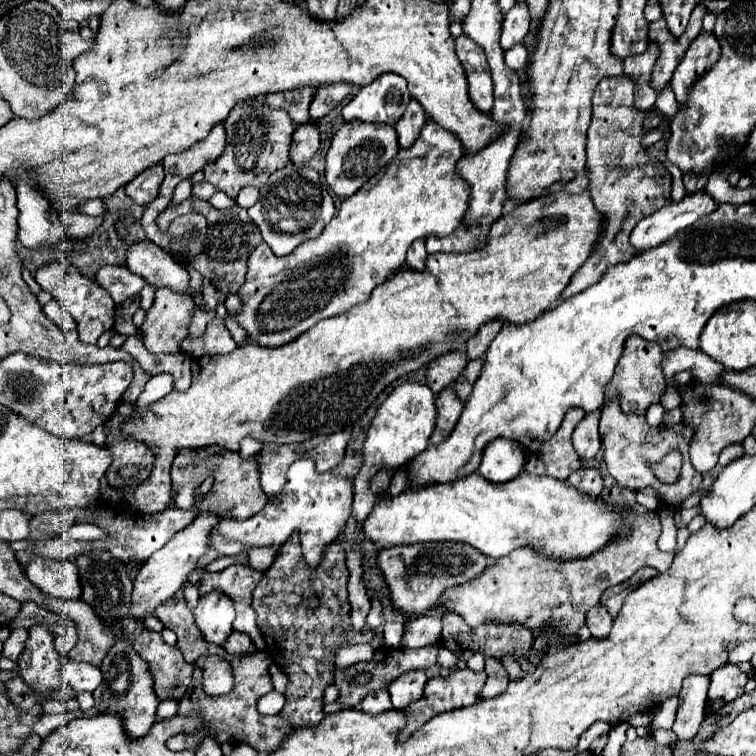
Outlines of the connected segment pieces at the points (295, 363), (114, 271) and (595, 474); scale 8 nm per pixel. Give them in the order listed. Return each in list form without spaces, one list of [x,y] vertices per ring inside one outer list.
[[[554,191],[554,193],[548,193],[548,195],[542,195],[538,199],[532,199],[528,203],[520,203],[514,207],[514,211],[510,211],[508,215],[500,217],[492,229],[490,229],[490,237],[488,237],[488,243],[482,251],[472,251],[468,255],[460,255],[460,253],[434,253],[428,257],[426,261],[426,271],[422,273],[416,273],[412,269],[406,269],[402,267],[400,273],[396,273],[392,279],[388,279],[386,283],[378,285],[374,291],[372,291],[372,297],[360,305],[354,305],[348,313],[342,313],[340,317],[332,317],[328,321],[320,321],[316,327],[308,329],[308,333],[302,333],[300,337],[296,337],[294,341],[290,341],[290,345],[282,345],[282,347],[276,347],[276,349],[262,349],[260,345],[256,343],[246,343],[246,345],[240,345],[236,347],[230,355],[224,355],[224,357],[200,357],[200,359],[192,359],[192,385],[188,391],[172,391],[170,395],[166,395],[164,399],[156,401],[156,403],[150,403],[148,409],[140,411],[138,407],[134,407],[134,413],[130,417],[128,423],[122,425],[122,435],[128,437],[128,439],[134,439],[134,441],[140,441],[144,443],[148,449],[152,449],[154,453],[154,469],[150,473],[150,477],[138,485],[132,493],[134,497],[134,505],[138,511],[142,513],[160,513],[168,507],[170,503],[170,465],[172,465],[172,459],[176,453],[180,453],[182,449],[202,449],[202,447],[210,447],[210,445],[218,445],[222,449],[228,449],[228,451],[238,451],[240,444],[244,437],[252,437],[252,439],[258,439],[262,443],[278,443],[278,445],[286,445],[286,443],[304,443],[316,435],[328,435],[328,433],[336,433],[344,427],[350,427],[354,421],[360,419],[360,415],[370,407],[370,403],[392,383],[396,381],[398,377],[402,375],[408,375],[420,367],[426,367],[432,359],[444,355],[444,353],[450,353],[450,351],[456,351],[456,349],[464,349],[466,347],[466,341],[476,335],[476,331],[488,323],[488,321],[494,321],[494,319],[502,319],[502,321],[508,321],[508,323],[514,323],[514,325],[524,325],[524,323],[530,323],[534,321],[540,313],[548,311],[554,307],[554,303],[558,301],[560,293],[564,291],[564,287],[568,285],[570,277],[584,265],[584,261],[592,255],[594,247],[598,245],[598,239],[600,239],[600,233],[602,233],[602,213],[594,207],[592,203],[592,197],[590,197],[590,191],[582,191],[582,193],[566,193],[566,191]]]
[[[102,267],[100,273],[96,275],[96,281],[102,289],[106,289],[112,297],[112,301],[116,305],[124,303],[128,297],[136,295],[142,291],[142,287],[146,285],[146,281],[140,275],[134,275],[130,269],[126,267]]]
[[[582,467],[576,473],[572,473],[566,481],[572,487],[576,487],[582,493],[588,493],[592,497],[598,497],[602,493],[602,489],[604,489],[604,479],[602,479],[600,471],[594,469],[594,467]]]

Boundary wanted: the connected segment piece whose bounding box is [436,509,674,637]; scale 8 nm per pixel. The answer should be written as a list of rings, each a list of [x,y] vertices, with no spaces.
[[[626,509],[622,515],[632,527],[630,537],[608,545],[604,551],[586,557],[584,561],[560,565],[558,561],[544,561],[544,557],[532,553],[532,549],[516,549],[510,555],[492,561],[492,565],[468,583],[444,591],[436,607],[458,613],[472,629],[482,623],[520,623],[532,631],[554,631],[556,635],[566,637],[576,635],[576,631],[584,625],[586,613],[600,603],[600,595],[608,587],[628,581],[646,565],[658,569],[660,573],[668,571],[672,565],[674,553],[662,553],[656,545],[660,537],[658,515],[634,515]]]

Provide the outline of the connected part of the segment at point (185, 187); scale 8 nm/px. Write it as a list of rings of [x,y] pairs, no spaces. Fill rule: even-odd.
[[[186,179],[186,181],[182,181],[176,189],[174,189],[174,197],[172,197],[172,205],[178,205],[178,203],[182,203],[182,201],[186,201],[188,197],[190,197],[190,187],[192,187],[192,183]]]

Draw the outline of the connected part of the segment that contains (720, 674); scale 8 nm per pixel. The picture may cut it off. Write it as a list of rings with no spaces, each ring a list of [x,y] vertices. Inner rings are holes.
[[[724,665],[716,669],[710,675],[710,691],[708,691],[708,701],[724,701],[730,703],[738,699],[744,693],[744,685],[748,683],[746,673],[742,673],[736,665]]]

